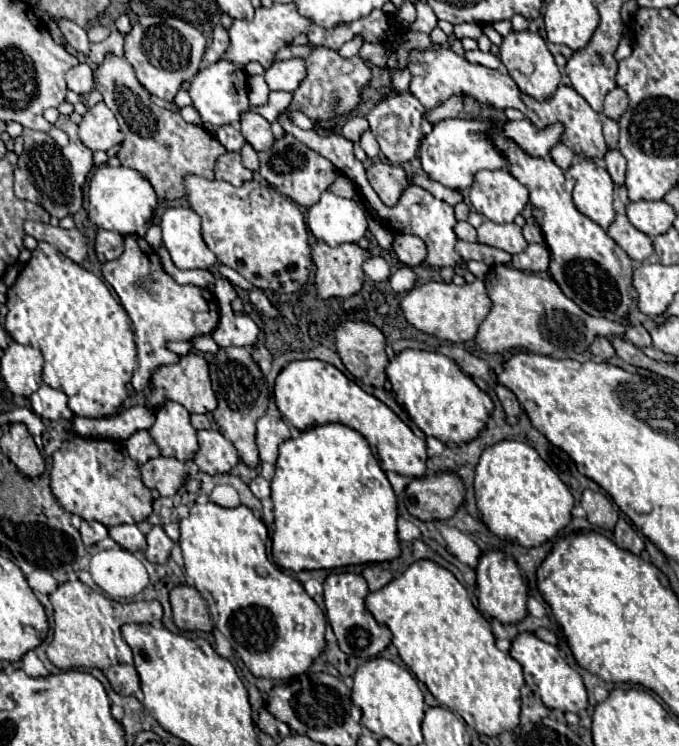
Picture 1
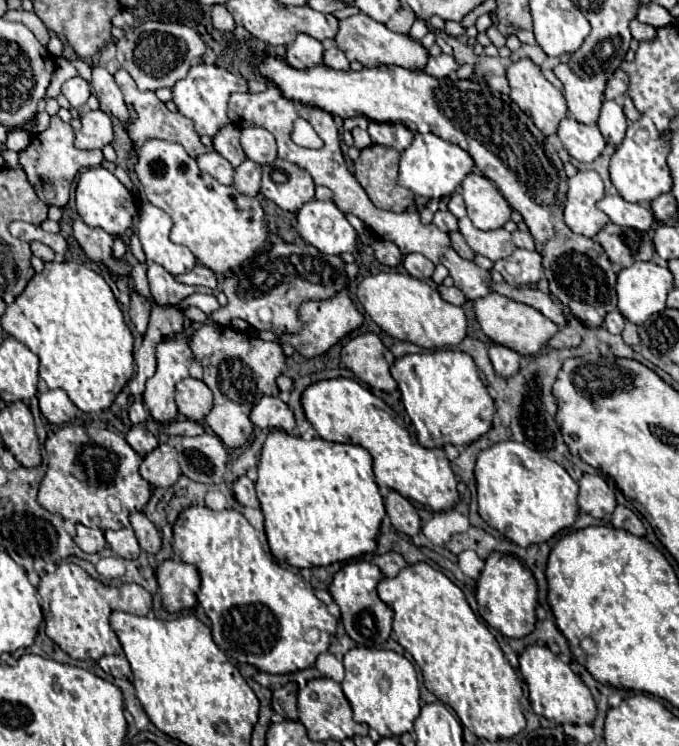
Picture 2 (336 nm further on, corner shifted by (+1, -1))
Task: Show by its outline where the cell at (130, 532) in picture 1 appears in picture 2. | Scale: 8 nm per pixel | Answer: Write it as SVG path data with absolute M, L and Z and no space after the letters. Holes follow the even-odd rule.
M131 528L105 530L105 540L107 540L109 548L121 558L137 558L141 552L137 538L135 538L135 532Z

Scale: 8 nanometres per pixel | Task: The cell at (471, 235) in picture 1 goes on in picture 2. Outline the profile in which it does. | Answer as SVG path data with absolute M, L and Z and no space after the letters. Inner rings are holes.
M437 210L433 214L433 224L443 230L443 232L451 232L451 230L457 230L457 218L449 212L449 210Z

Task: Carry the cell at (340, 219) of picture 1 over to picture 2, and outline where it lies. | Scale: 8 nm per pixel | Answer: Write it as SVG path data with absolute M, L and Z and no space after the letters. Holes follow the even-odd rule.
M309 200L297 214L299 236L323 254L343 254L357 248L357 232L333 202Z

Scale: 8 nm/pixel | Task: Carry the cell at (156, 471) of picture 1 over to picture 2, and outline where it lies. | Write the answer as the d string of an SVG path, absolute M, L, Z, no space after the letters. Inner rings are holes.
M159 444L153 452L149 452L141 462L141 476L151 486L173 486L181 476L177 464L177 450L169 444Z

